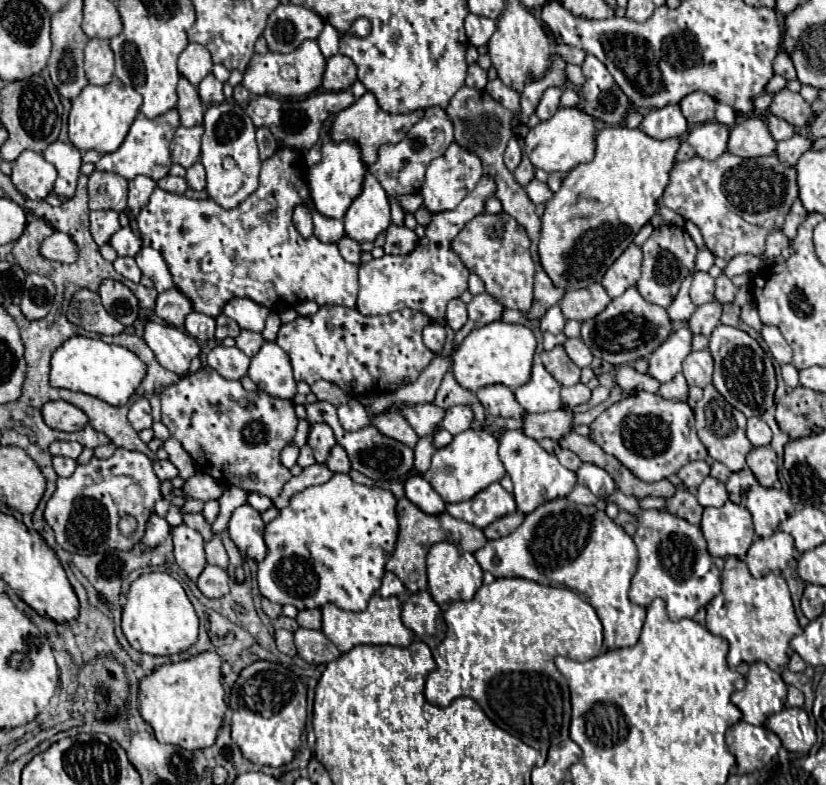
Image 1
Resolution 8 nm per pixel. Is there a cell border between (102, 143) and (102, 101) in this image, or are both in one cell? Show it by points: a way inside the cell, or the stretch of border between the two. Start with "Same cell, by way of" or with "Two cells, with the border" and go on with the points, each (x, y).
Same cell, by way of (104, 122)

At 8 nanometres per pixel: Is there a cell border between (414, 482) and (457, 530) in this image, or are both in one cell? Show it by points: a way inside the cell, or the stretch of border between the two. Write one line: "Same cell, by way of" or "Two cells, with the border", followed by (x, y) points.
Two cells, with the border (405, 497), (410, 499), (411, 503), (414, 503), (427, 515), (441, 515), (441, 513), (446, 512)

